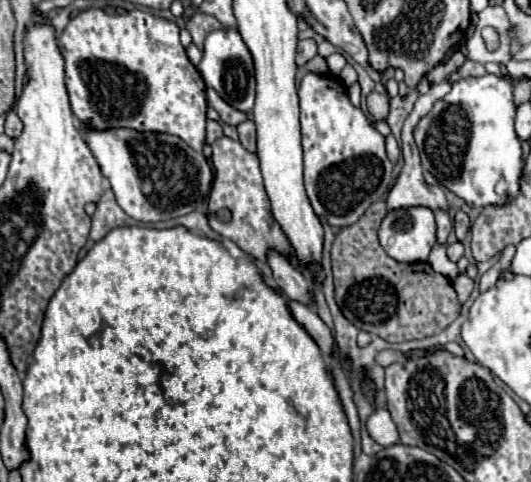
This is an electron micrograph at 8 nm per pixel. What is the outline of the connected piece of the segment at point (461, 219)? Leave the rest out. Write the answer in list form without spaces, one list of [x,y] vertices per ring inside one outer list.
[[[457,210],[455,212],[455,234],[457,234],[457,242],[463,242],[465,240],[465,234],[469,230],[469,218],[465,212]]]

